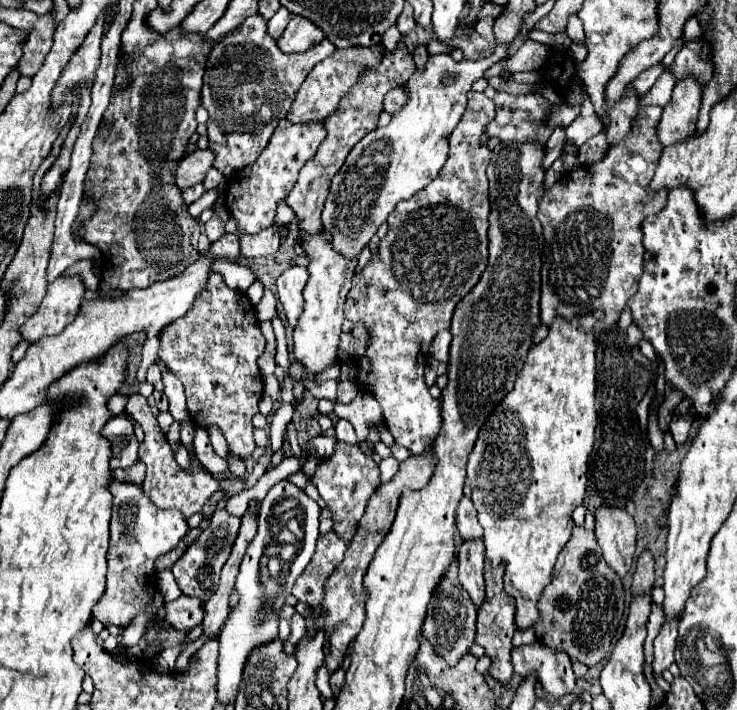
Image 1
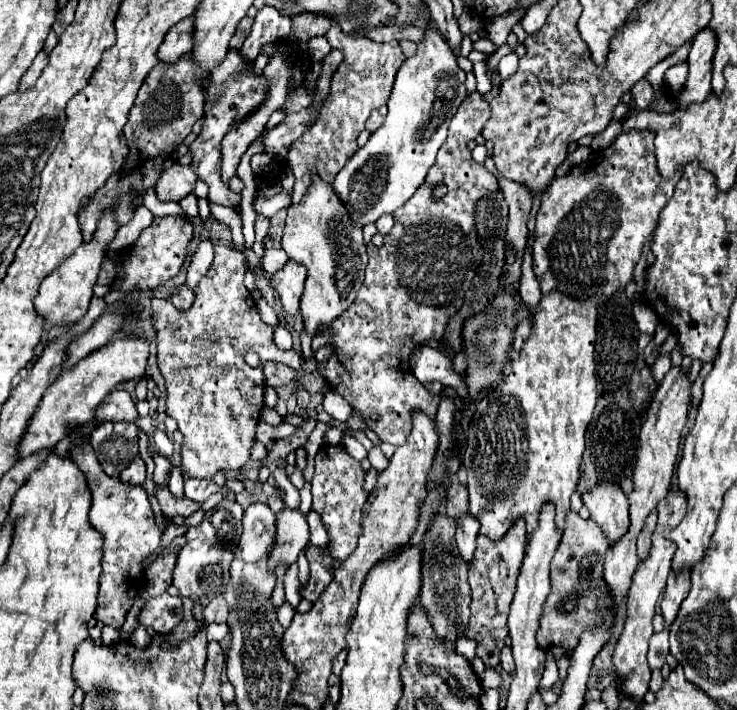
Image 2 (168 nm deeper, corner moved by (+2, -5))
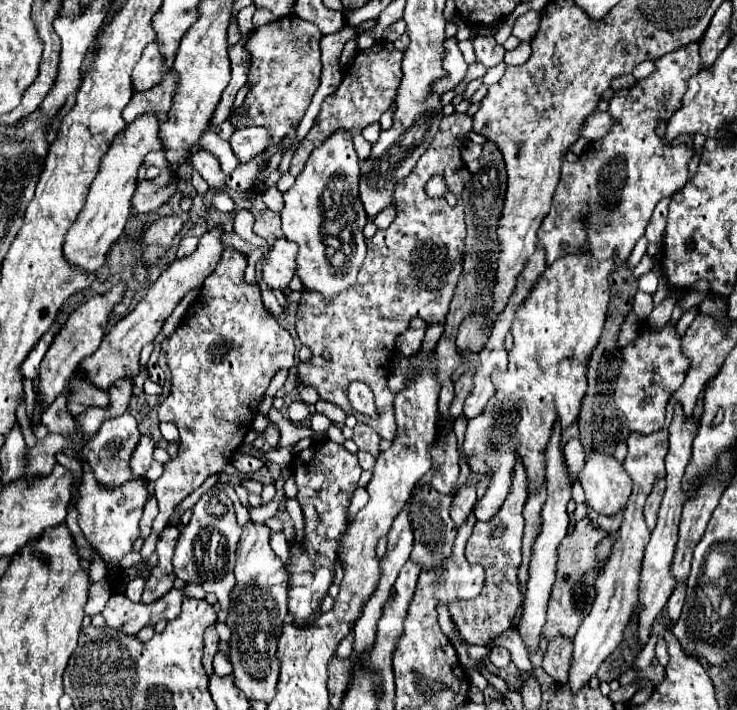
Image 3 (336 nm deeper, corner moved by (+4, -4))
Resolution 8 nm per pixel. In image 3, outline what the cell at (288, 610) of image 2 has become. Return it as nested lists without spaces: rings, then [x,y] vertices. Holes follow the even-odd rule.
[[[271,531],[271,547],[275,551],[275,555],[283,561],[283,565],[287,567],[287,559],[289,559],[289,543],[287,543],[287,537],[283,533],[275,533]]]

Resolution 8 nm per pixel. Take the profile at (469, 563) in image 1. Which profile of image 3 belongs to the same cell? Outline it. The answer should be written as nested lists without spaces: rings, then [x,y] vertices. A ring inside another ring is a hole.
[[[463,485],[463,487],[457,491],[457,495],[453,497],[453,505],[451,505],[451,519],[453,519],[453,523],[455,523],[455,527],[457,527],[457,529],[467,521],[469,513],[473,511],[475,501],[477,501],[475,487],[467,487],[467,485]]]

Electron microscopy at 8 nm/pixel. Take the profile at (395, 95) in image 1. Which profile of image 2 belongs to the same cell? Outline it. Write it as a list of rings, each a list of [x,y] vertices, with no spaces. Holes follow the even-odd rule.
[[[383,106],[383,108],[377,108],[375,112],[371,112],[371,116],[369,116],[369,120],[367,120],[367,132],[375,132],[381,124],[383,124],[383,120],[385,120],[385,114],[387,114],[387,106]]]

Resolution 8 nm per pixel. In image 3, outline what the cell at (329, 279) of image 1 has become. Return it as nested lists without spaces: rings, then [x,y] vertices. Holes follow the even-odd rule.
[[[337,131],[337,135],[329,137],[321,147],[317,147],[317,151],[313,151],[313,155],[309,155],[295,185],[283,195],[283,235],[287,241],[299,245],[297,275],[305,291],[319,293],[327,303],[351,287],[367,255],[367,243],[363,237],[367,215],[357,195],[357,181],[359,157],[353,149],[353,137],[345,135],[345,131]],[[335,237],[353,237],[351,251],[347,251],[349,247],[343,247],[341,241],[335,241]]]

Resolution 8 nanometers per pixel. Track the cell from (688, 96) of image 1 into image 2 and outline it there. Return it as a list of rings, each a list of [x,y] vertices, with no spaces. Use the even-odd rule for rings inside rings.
[[[705,28],[693,38],[689,52],[689,78],[683,94],[679,96],[679,108],[691,102],[703,102],[711,92],[711,56],[715,54],[715,32]]]

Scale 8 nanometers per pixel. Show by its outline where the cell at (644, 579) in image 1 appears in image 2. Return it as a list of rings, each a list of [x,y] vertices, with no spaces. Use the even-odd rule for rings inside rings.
[[[653,510],[647,520],[645,520],[645,526],[637,538],[637,552],[641,558],[645,558],[649,554],[649,548],[651,548],[651,534],[653,534],[653,528],[655,528],[655,522],[657,522],[657,510]]]

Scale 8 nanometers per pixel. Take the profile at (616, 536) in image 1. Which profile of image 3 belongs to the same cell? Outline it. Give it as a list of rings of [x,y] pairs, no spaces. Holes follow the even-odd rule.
[[[589,453],[581,471],[581,487],[587,505],[601,515],[617,515],[631,497],[631,479],[615,457],[605,453]]]

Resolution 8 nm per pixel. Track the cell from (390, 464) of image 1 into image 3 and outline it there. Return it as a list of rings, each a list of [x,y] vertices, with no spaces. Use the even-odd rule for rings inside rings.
[[[357,423],[353,431],[355,431],[353,433],[353,441],[357,443],[357,447],[367,451],[367,453],[371,453],[373,457],[379,457],[379,441],[381,439],[379,439],[377,433],[373,433],[373,427]]]

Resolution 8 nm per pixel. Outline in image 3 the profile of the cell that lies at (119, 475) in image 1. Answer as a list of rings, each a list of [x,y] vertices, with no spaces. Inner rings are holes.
[[[143,435],[131,455],[131,471],[137,475],[137,477],[145,477],[145,473],[149,471],[151,463],[153,463],[153,449],[155,449],[155,443],[151,437]]]

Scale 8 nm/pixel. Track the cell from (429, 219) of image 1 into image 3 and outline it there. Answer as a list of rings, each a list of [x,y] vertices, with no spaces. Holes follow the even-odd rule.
[[[453,113],[449,117],[443,117],[439,133],[435,135],[433,143],[429,145],[427,153],[417,161],[415,169],[411,171],[409,177],[405,177],[395,191],[395,207],[397,207],[397,217],[395,221],[385,229],[377,231],[375,237],[367,239],[367,257],[365,263],[359,271],[357,283],[343,291],[343,295],[337,295],[331,303],[325,303],[321,295],[313,295],[311,291],[303,291],[299,309],[297,309],[297,335],[303,345],[307,345],[313,353],[311,359],[311,369],[309,363],[299,363],[299,381],[313,385],[321,399],[331,401],[339,405],[345,413],[351,413],[357,417],[359,423],[371,425],[381,439],[393,441],[397,435],[397,423],[395,423],[395,393],[387,385],[389,369],[391,369],[391,359],[395,351],[395,341],[397,337],[409,329],[409,321],[413,317],[421,317],[427,325],[443,325],[445,315],[449,313],[449,303],[453,299],[453,293],[457,289],[459,275],[463,271],[463,255],[465,255],[465,215],[463,215],[463,205],[461,205],[461,191],[465,189],[467,181],[471,179],[471,173],[467,171],[463,159],[461,159],[461,147],[469,141],[469,133],[473,131],[473,117],[469,113]],[[441,175],[447,181],[447,189],[457,195],[457,205],[451,207],[443,197],[439,199],[429,199],[425,195],[425,183],[433,177]],[[327,351],[331,353],[331,359],[325,361],[321,353]],[[351,381],[363,381],[367,383],[377,401],[379,409],[379,419],[373,421],[349,405],[347,399],[347,387]]]

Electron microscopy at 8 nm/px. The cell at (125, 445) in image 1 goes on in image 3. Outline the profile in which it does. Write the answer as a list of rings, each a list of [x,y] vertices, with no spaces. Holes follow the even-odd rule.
[[[123,413],[119,417],[113,419],[105,419],[101,429],[89,439],[89,443],[83,447],[85,459],[89,461],[91,469],[95,471],[95,477],[101,485],[105,485],[107,489],[113,489],[117,485],[123,485],[125,481],[133,479],[135,475],[129,471],[129,459],[139,443],[139,429],[137,429],[137,421],[131,413]]]

